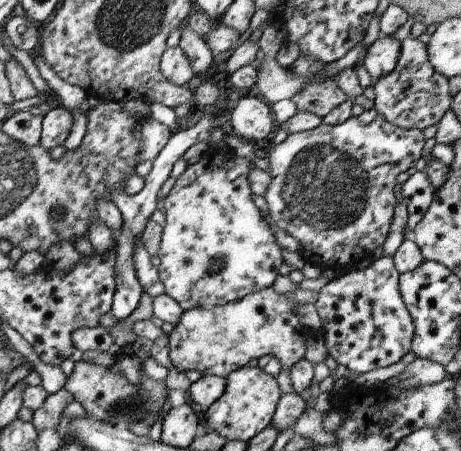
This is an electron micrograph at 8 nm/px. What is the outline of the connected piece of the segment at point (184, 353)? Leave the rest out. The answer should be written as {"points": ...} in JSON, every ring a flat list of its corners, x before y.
{"points":[[270,285,227,305,212,309,194,307,183,311,169,335,170,361,178,372,197,371,202,375,227,378,230,373,247,366,252,359,260,360,266,355,274,355,282,365,276,377,281,394,293,393,290,369,305,357,309,339,309,329,300,323,294,307,315,304,318,295,318,291,307,291,300,287,293,292,278,294]]}

